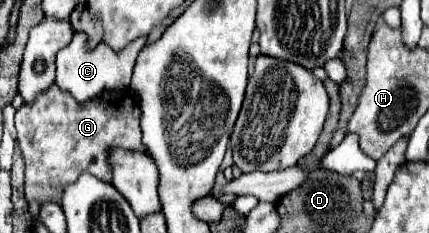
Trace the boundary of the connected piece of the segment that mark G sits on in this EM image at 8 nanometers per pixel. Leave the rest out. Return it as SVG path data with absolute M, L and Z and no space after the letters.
M52 84L48 92L38 94L36 102L22 104L16 110L16 130L26 164L26 200L36 200L40 204L46 200L60 202L64 186L76 182L82 172L90 172L96 178L110 182L110 166L106 162L108 148L118 146L124 150L144 152L138 118L140 106L130 94L76 102L56 84Z

